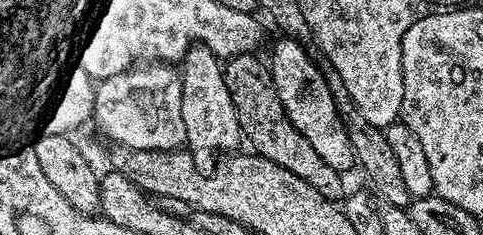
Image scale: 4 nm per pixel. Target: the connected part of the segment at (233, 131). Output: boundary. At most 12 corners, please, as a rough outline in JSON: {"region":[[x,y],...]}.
{"region":[[195,43],[180,62],[180,111],[199,167],[242,128],[223,62]]}

